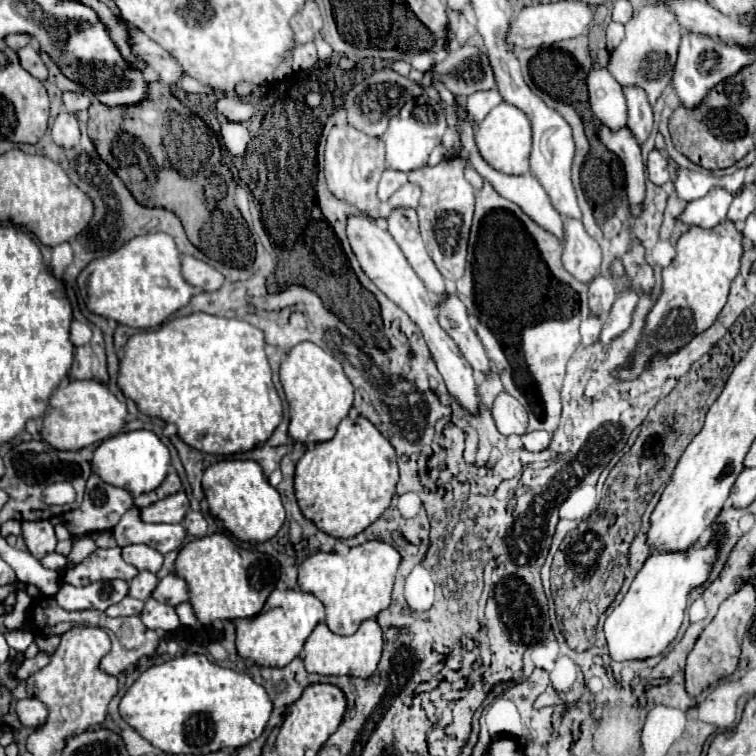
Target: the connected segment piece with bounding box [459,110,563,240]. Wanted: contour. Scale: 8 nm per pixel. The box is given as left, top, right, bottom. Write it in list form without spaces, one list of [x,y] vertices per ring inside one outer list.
[[[459,110],[459,116],[463,118],[463,122],[461,122],[461,142],[463,142],[463,152],[467,152],[467,156],[469,156],[469,160],[471,160],[471,166],[503,196],[503,198],[507,198],[507,200],[511,200],[511,202],[515,202],[515,204],[519,204],[519,208],[523,208],[523,212],[527,212],[527,216],[529,218],[533,218],[539,226],[543,226],[545,230],[549,230],[551,234],[555,234],[559,240],[563,238],[563,218],[559,216],[559,212],[553,208],[553,204],[551,204],[551,200],[549,200],[549,196],[547,196],[547,192],[543,190],[543,186],[539,184],[539,180],[535,180],[535,176],[533,174],[523,174],[523,176],[507,176],[507,174],[503,174],[503,172],[497,172],[497,170],[493,170],[481,156],[479,156],[479,150],[475,148],[475,140],[473,140],[473,126],[471,126],[471,122],[467,120],[467,112],[463,112],[463,110]]]

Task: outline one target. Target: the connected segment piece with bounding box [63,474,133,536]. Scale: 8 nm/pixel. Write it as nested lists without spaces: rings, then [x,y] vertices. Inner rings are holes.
[[[91,474],[87,480],[87,488],[85,488],[85,498],[81,502],[81,506],[75,512],[67,512],[63,514],[65,526],[73,536],[83,536],[91,530],[111,530],[119,518],[133,506],[133,498],[127,490],[123,488],[115,488],[111,484],[105,484],[97,474]]]

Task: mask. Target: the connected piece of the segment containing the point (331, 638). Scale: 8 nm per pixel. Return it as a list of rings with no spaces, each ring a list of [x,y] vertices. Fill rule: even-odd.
[[[377,620],[361,622],[359,630],[353,636],[337,636],[327,628],[325,622],[321,622],[307,638],[301,658],[305,662],[307,672],[325,674],[325,676],[369,678],[377,669],[381,650],[383,650],[383,632],[381,632]]]

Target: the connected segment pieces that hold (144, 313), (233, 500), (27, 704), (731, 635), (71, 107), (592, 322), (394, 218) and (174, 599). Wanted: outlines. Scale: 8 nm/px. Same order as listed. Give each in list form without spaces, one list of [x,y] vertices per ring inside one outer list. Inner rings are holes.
[[[147,234],[129,240],[103,258],[91,260],[77,278],[87,310],[131,328],[155,328],[185,306],[193,288],[181,276],[179,250],[167,234]]]
[[[221,460],[209,466],[203,474],[203,492],[213,518],[221,520],[241,542],[267,542],[285,522],[285,508],[279,492],[265,480],[261,466],[255,460]]]
[[[25,698],[25,700],[17,702],[17,716],[19,716],[19,720],[21,720],[23,726],[37,728],[37,726],[45,724],[45,720],[47,720],[47,708],[37,698]]]
[[[753,578],[745,580],[743,586],[731,594],[717,610],[715,618],[705,626],[699,640],[695,642],[695,648],[687,656],[687,668],[685,668],[685,688],[691,696],[699,696],[705,688],[719,682],[719,678],[727,678],[735,672],[737,660],[741,654],[741,640],[747,630],[747,622],[755,614],[755,586]]]
[[[65,92],[63,94],[63,104],[65,104],[65,110],[67,112],[81,112],[81,110],[87,110],[89,104],[91,104],[91,98],[87,94],[75,94],[75,92]]]
[[[589,316],[587,320],[581,322],[581,342],[585,346],[593,344],[595,340],[599,340],[599,334],[601,334],[601,326],[603,326],[603,318],[601,316]]]
[[[395,208],[387,216],[387,230],[393,236],[393,240],[399,244],[403,250],[405,258],[417,272],[417,276],[425,282],[425,286],[435,292],[439,298],[447,294],[445,280],[435,268],[435,262],[431,260],[421,234],[419,234],[419,222],[417,222],[417,212],[413,208]]]
[[[167,574],[155,588],[153,598],[163,602],[163,604],[171,604],[177,606],[181,602],[189,600],[189,592],[187,592],[187,584],[185,580],[181,580],[177,574]]]

